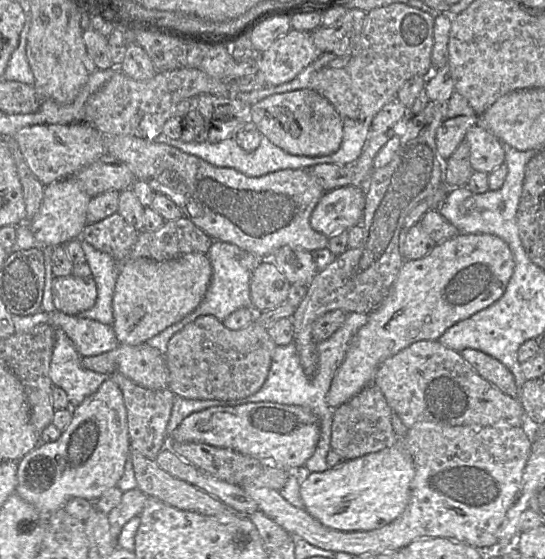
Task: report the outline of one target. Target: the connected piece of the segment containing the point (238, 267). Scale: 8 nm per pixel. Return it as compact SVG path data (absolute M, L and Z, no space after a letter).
M213 240L212 245L205 255L210 261L212 276L201 303L193 312L186 315L182 320L165 328L146 342L150 346L158 349L163 355L165 355L167 351L167 345L170 338L199 316L212 315L223 322L231 313L238 309L248 308L253 310L250 294L250 280L252 272L260 263L261 258L256 257L254 254L249 253L234 244L216 240Z

